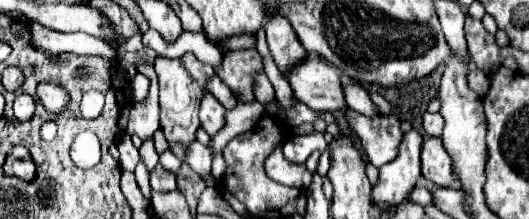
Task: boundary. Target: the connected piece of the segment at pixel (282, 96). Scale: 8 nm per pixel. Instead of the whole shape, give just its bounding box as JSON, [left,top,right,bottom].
[256,28,295,108]

